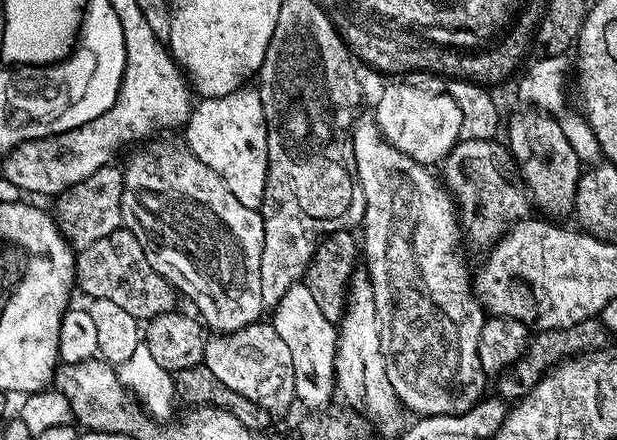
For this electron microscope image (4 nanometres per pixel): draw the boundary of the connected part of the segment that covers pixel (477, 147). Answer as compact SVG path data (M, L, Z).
M459 140L440 163L440 177L450 190L460 214L460 225L470 232L470 241L476 248L491 246L515 221L521 221L531 211L532 202L519 174L510 170L511 152L497 140Z

